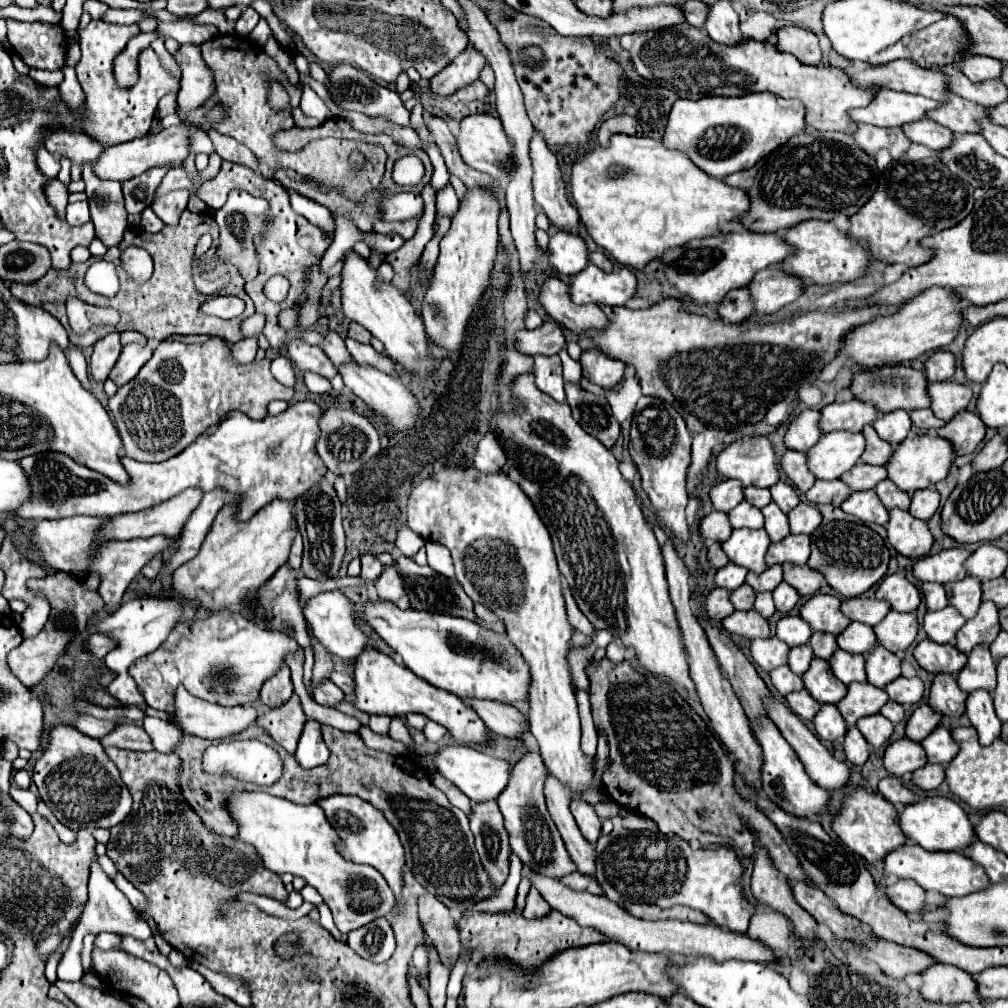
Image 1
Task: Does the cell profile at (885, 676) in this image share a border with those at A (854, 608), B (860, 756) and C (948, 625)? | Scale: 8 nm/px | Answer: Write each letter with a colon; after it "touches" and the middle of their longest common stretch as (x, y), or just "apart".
A: apart
B: apart
C: apart

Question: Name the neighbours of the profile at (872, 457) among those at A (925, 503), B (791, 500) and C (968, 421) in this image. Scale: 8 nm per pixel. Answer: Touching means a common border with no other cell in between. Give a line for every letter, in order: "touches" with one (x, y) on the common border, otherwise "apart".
A: apart
B: apart
C: apart

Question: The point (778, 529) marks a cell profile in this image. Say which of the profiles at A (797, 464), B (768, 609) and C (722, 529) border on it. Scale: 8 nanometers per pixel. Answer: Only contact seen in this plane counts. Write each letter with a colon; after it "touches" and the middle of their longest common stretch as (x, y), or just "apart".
A: apart
B: apart
C: apart

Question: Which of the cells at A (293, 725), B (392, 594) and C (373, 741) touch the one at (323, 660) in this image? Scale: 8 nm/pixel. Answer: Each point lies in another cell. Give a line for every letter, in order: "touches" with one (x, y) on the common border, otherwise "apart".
A: apart
B: apart
C: apart

